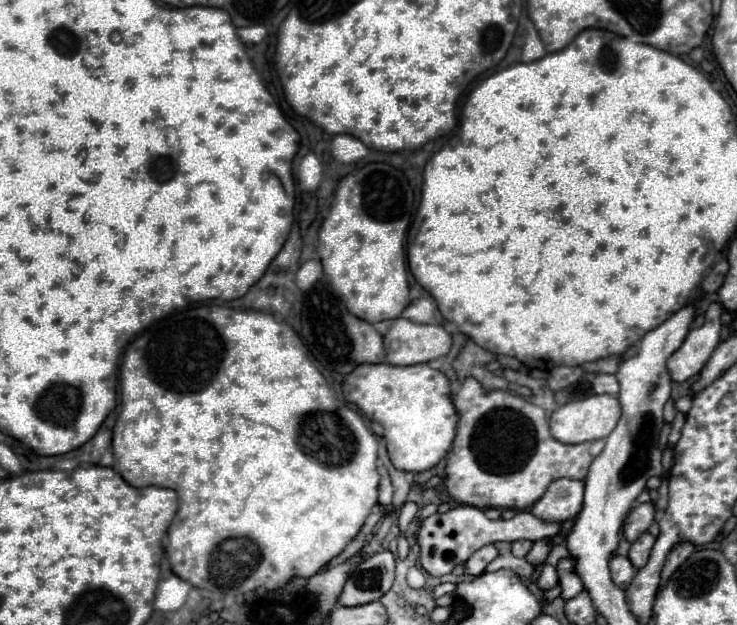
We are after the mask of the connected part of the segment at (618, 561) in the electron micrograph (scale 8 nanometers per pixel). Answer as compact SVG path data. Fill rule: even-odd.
M612 557L610 561L610 569L612 569L612 581L620 587L620 589L626 589L632 581L632 577L636 575L636 569L632 567L630 559L628 557Z

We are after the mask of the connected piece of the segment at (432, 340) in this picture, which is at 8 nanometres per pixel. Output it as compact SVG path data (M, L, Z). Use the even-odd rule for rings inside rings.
M404 317L392 321L390 331L384 335L386 359L390 365L416 365L444 357L452 347L452 335L440 325L420 325Z

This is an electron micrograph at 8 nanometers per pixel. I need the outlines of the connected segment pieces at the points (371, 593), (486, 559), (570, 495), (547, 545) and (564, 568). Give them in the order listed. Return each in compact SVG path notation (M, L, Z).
M390 551L370 555L352 571L338 603L346 607L356 607L378 601L384 593L390 591L392 581L394 581L394 555Z
M484 545L482 549L478 549L478 551L466 561L464 573L474 575L474 577L480 575L480 573L484 573L486 565L488 565L492 559L496 559L496 555L498 555L498 551L496 551L494 545Z
M556 479L546 489L544 497L530 507L530 513L548 523L574 519L582 509L584 483L572 479Z
M540 539L540 541L536 541L534 543L534 547L530 549L530 553L528 553L528 561L530 563L546 563L546 557L548 557L548 553L550 553L550 549L552 549L552 543L550 543L550 539Z
M568 557L568 559L562 559L558 563L558 577L560 577L560 585L562 585L562 599L568 601L572 597L576 597L584 587L582 587L582 581L574 569L574 561Z

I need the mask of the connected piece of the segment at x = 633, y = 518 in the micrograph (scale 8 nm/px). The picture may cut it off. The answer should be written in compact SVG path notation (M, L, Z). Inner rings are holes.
M640 503L640 505L636 505L630 511L630 515L626 517L626 523L624 523L624 535L626 535L626 539L630 543L636 541L642 533L648 531L650 523L654 521L654 517L656 517L654 503Z

